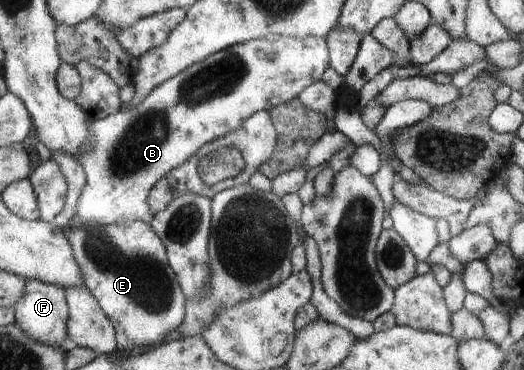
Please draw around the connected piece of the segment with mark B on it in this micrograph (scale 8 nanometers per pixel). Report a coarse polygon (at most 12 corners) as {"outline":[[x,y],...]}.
{"outline":[[325,37],[221,49],[141,105],[89,115],[79,225],[149,193],[330,67]]}

